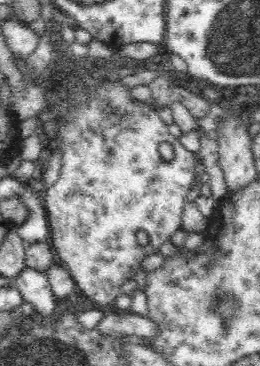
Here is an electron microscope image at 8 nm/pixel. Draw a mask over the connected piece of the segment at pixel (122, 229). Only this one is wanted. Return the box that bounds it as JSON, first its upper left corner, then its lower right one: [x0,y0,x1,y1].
[42,79,198,306]

